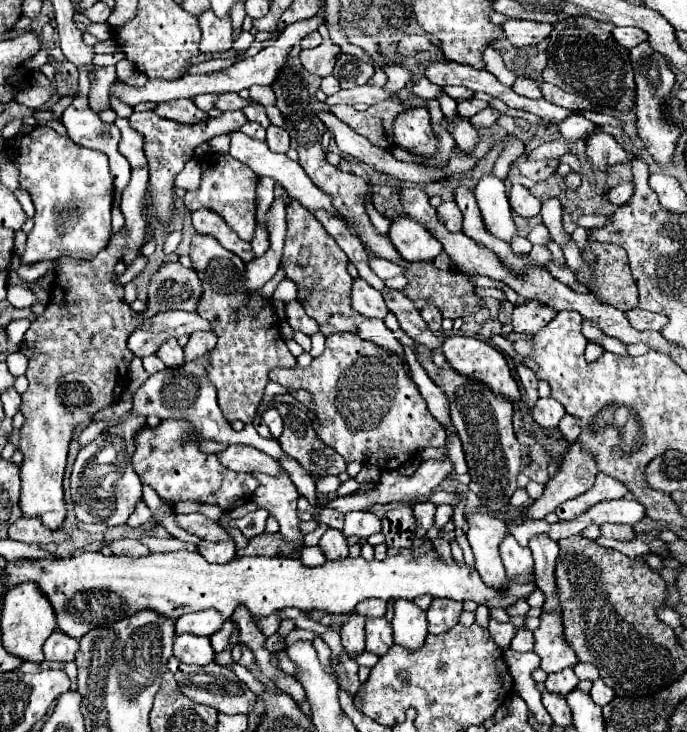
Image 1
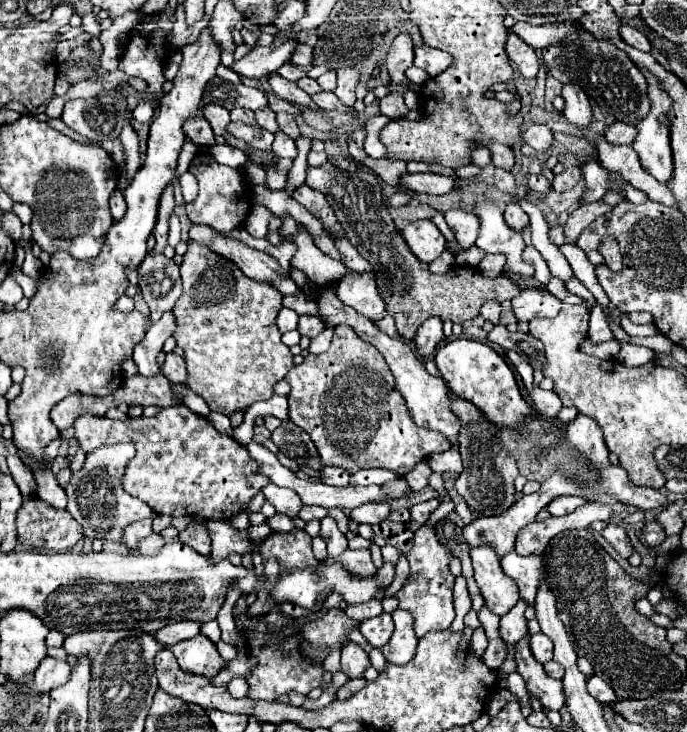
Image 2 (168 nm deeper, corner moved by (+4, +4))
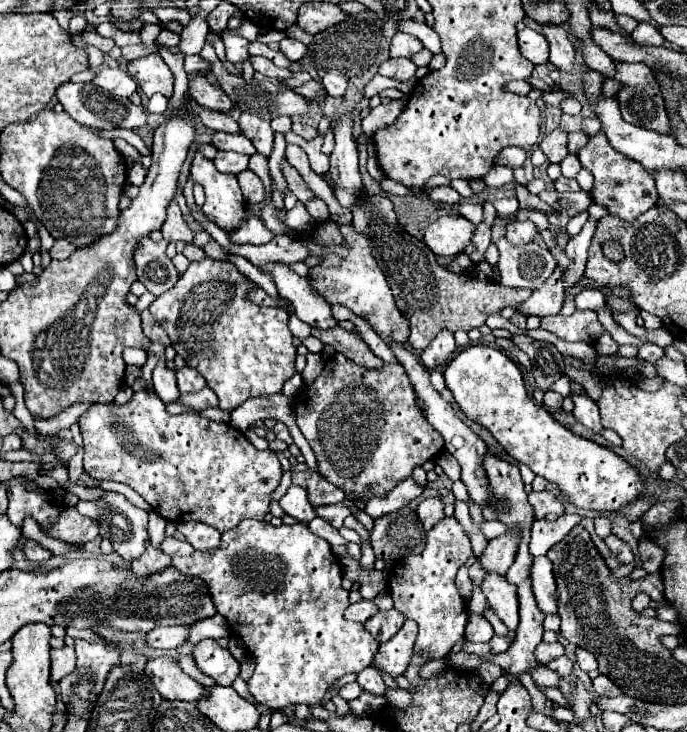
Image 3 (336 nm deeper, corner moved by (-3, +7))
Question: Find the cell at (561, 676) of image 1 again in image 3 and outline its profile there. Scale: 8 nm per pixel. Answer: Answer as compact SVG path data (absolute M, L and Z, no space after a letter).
M561 656L561 658L553 660L553 662L549 664L549 668L555 670L559 676L569 676L571 670L573 670L573 662L571 662L567 656Z

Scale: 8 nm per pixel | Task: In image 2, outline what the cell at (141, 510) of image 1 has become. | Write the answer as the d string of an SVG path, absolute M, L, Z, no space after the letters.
M140 519L136 523L130 523L126 529L124 529L124 543L130 551L136 549L136 543L144 537L148 537L152 533L152 519Z

